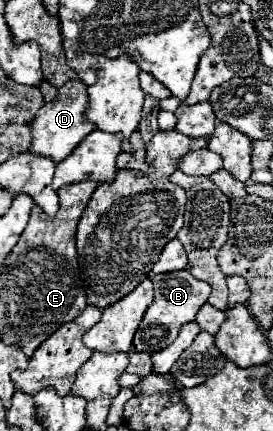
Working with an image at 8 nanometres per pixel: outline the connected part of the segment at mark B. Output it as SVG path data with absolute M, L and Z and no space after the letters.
M178 270L178 272L170 272L170 274L156 274L152 278L154 282L154 302L148 306L134 342L132 342L132 352L160 352L164 350L168 344L172 344L178 336L178 330L182 324L192 322L198 314L198 310L206 304L206 300L210 298L210 284L196 280L188 270Z

